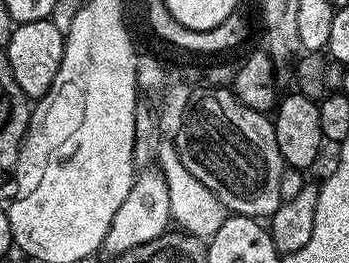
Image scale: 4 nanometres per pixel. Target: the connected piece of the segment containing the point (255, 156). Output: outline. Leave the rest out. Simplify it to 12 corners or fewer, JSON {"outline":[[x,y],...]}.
{"outline":[[227,93],[180,116],[176,150],[228,212],[283,202],[274,120]]}

